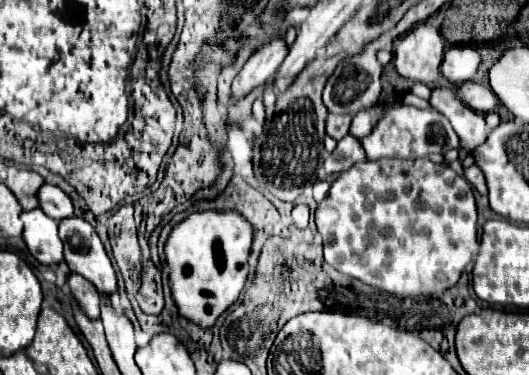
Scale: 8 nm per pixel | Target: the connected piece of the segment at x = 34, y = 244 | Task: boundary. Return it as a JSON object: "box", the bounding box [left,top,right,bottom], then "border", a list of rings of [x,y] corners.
{"box":[20,208,64,266],"border":[[[38,208],[24,212],[20,218],[24,222],[24,242],[30,254],[46,266],[60,264],[64,260],[64,254],[62,240],[58,236],[58,222],[42,214]]]}

